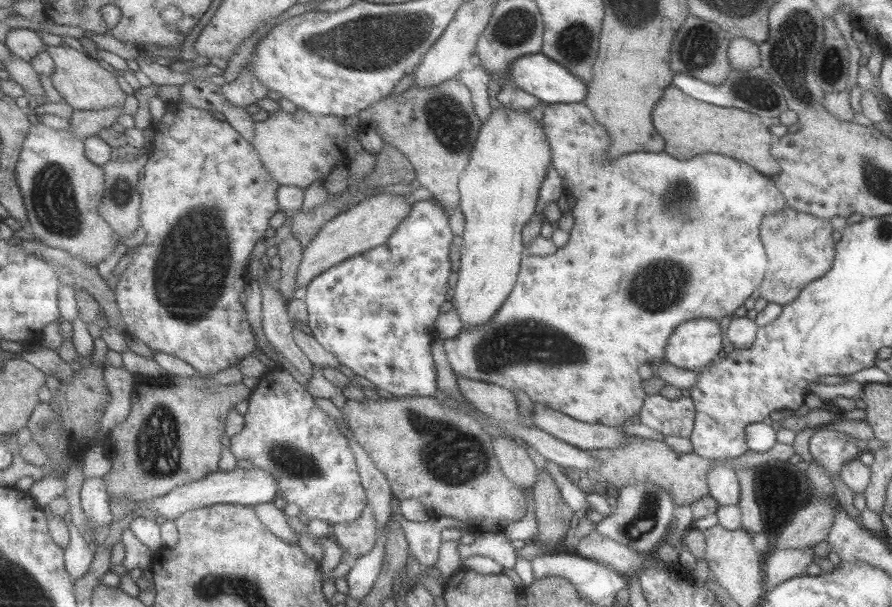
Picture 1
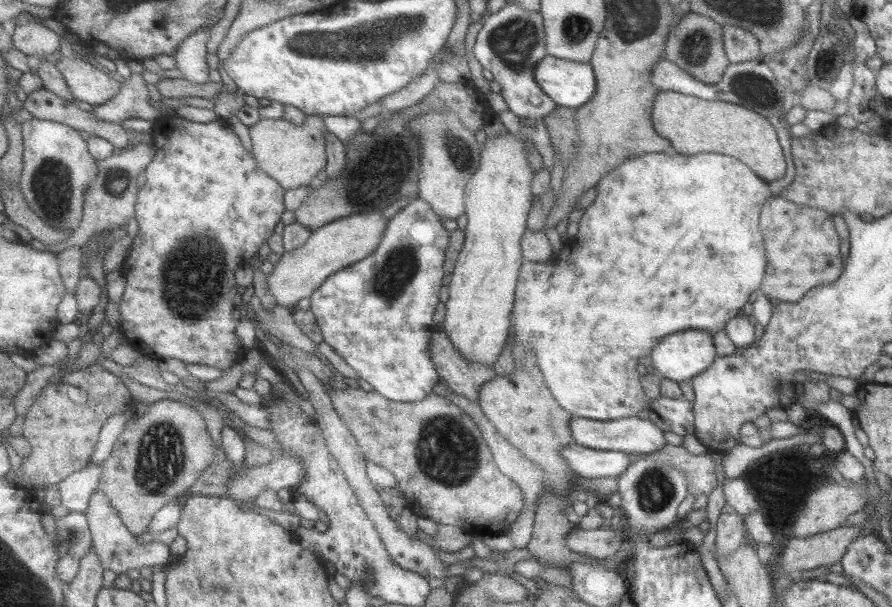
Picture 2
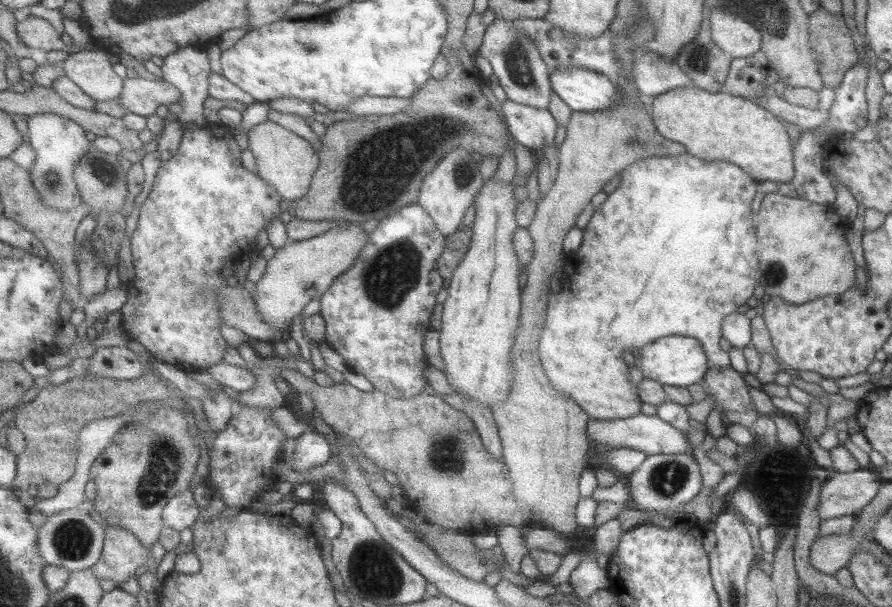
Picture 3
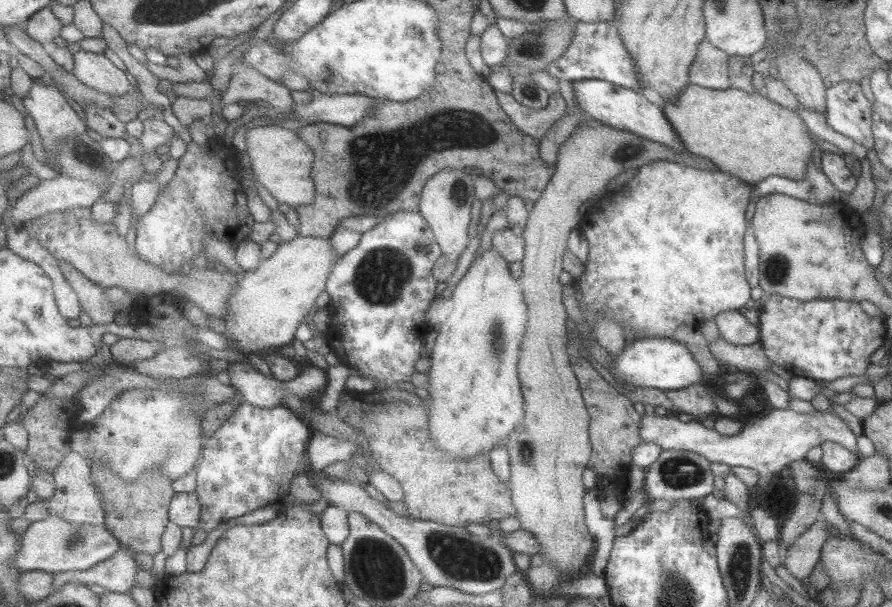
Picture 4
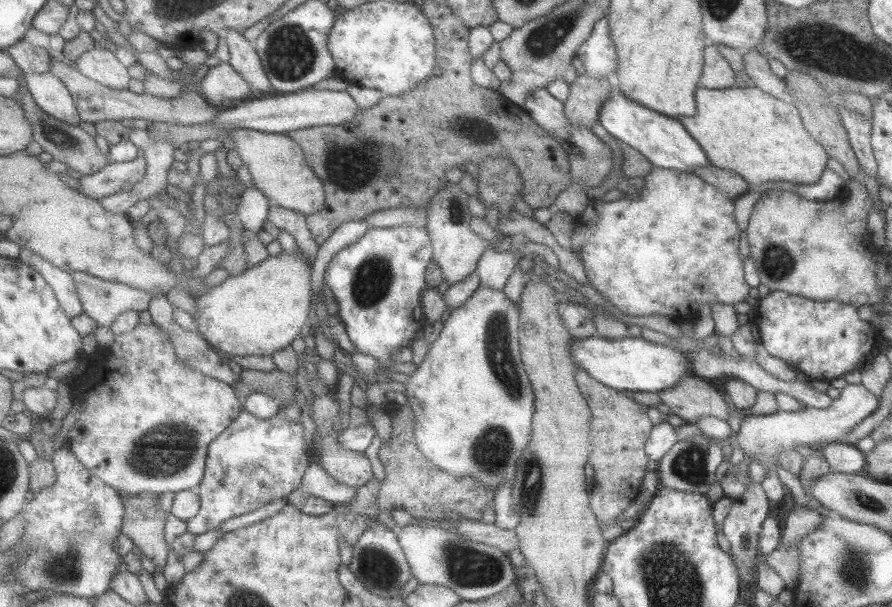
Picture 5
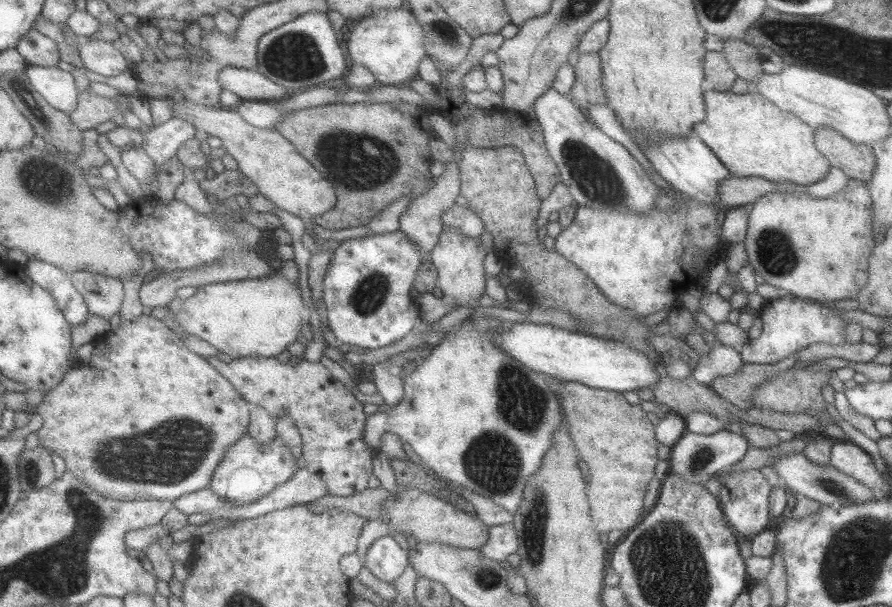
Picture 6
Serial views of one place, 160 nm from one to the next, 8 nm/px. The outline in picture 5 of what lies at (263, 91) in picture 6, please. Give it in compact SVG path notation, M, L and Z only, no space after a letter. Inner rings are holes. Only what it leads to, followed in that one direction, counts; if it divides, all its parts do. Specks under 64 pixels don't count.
M219 62L210 67L201 81L200 91L217 108L222 108L227 99L244 101L253 98L250 84L230 62Z

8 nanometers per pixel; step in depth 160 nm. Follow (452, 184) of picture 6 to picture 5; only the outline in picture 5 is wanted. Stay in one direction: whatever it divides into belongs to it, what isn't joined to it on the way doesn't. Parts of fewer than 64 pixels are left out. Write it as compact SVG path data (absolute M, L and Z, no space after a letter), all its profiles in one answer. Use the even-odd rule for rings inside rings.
M415 207L379 209L364 220L373 228L415 226L421 230L427 230L426 208L423 207L417 207L417 209Z

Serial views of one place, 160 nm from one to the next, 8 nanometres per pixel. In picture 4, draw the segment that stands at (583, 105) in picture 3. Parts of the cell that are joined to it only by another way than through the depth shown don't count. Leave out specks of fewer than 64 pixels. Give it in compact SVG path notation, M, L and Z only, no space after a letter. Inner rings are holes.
M581 79L571 81L575 95L576 106L589 117L613 129L621 129L632 132L641 138L648 138L660 145L668 146L669 149L685 151L679 137L667 122L662 108L649 103L641 92L626 89L622 86L599 79Z

